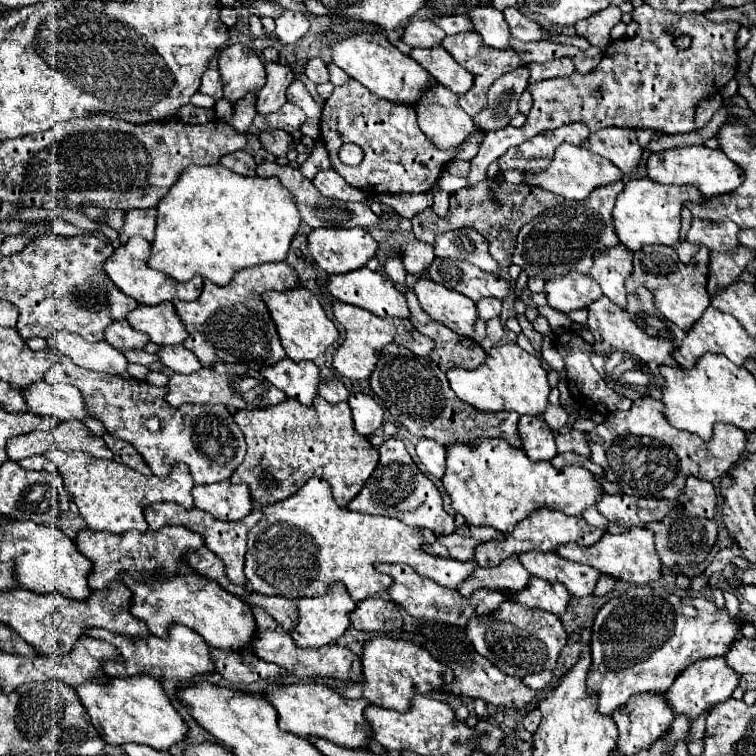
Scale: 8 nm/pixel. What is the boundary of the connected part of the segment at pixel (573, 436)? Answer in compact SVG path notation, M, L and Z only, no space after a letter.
M569 431L567 435L557 435L555 437L557 441L557 449L559 453L565 453L565 451L573 451L577 455L583 455L583 457L589 457L591 455L591 449L589 449L589 441L585 437L583 431Z

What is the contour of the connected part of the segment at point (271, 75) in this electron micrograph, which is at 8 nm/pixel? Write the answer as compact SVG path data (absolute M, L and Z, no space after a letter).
M267 63L265 65L266 83L259 93L257 99L257 113L259 115L269 115L281 109L283 103L287 103L285 89L293 83L295 75L291 67L281 65L281 63Z

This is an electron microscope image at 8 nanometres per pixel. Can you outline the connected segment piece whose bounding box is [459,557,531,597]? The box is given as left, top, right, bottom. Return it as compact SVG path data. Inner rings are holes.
M509 557L509 561L503 561L499 567L493 569L481 569L477 567L475 573L459 587L459 593L463 597L471 597L477 589L497 589L501 593L513 595L525 589L529 585L531 575L523 569L517 557Z

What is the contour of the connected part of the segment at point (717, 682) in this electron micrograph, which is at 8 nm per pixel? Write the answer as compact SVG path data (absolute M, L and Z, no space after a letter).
M717 657L717 659L695 661L693 665L689 665L689 669L685 669L683 673L677 675L673 685L663 693L663 697L675 715L687 715L689 721L693 723L701 713L709 711L713 705L727 701L737 685L739 685L739 675L727 667L723 657L721 659Z

